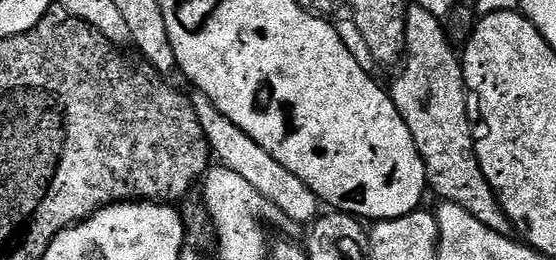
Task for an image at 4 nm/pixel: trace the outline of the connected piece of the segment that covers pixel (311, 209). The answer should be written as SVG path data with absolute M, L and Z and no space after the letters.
M194 93L192 100L195 116L199 116L199 124L203 124L203 132L209 141L209 149L220 165L226 166L231 172L239 172L239 176L243 176L243 180L247 180L247 184L259 192L259 196L268 200L274 211L282 210L293 221L306 224L318 217L319 200L315 192L311 192L311 188L307 188L307 184L303 184L295 172L287 172L287 168L283 168L283 164L279 164L271 152L259 148L259 144L255 144L255 140L251 140L243 128L235 128L235 124L231 124L231 120L227 120L227 116L223 116L223 112L219 112L219 108L207 100L207 96Z

